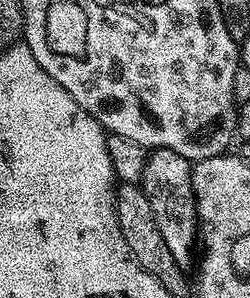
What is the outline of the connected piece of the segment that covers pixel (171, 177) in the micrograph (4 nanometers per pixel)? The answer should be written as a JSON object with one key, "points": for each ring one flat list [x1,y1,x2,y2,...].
{"points":[[152,148,146,153,141,187,149,198,149,206,153,206,153,218,157,218,157,228,161,230,161,238,165,238,165,246,173,258,185,270,190,269,197,260,197,245,201,240,199,211,195,205,195,191,191,181,192,161,181,154,173,154,173,150]]}

